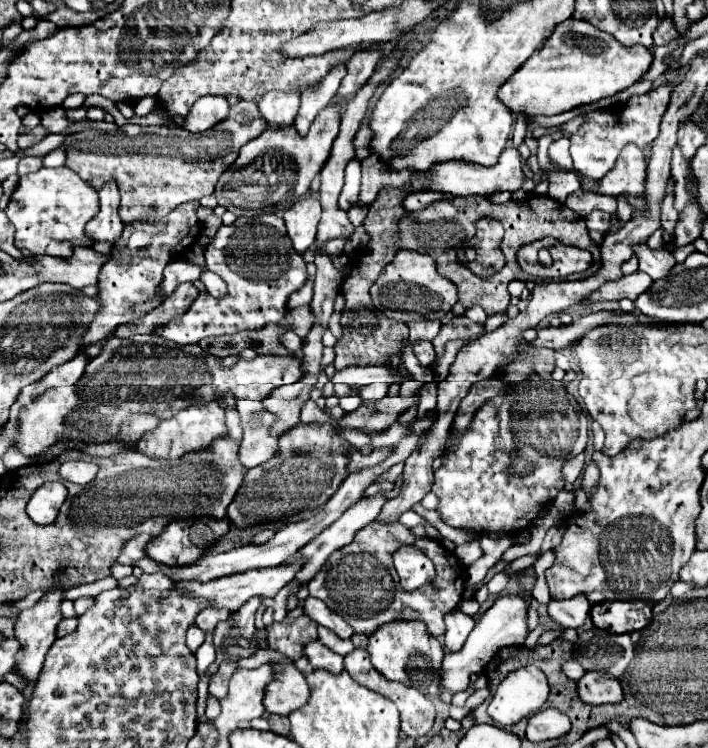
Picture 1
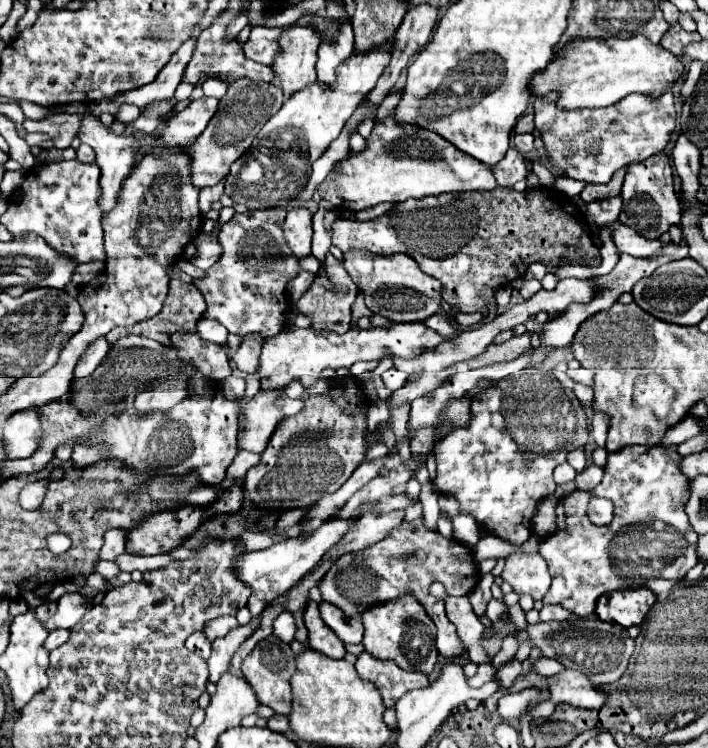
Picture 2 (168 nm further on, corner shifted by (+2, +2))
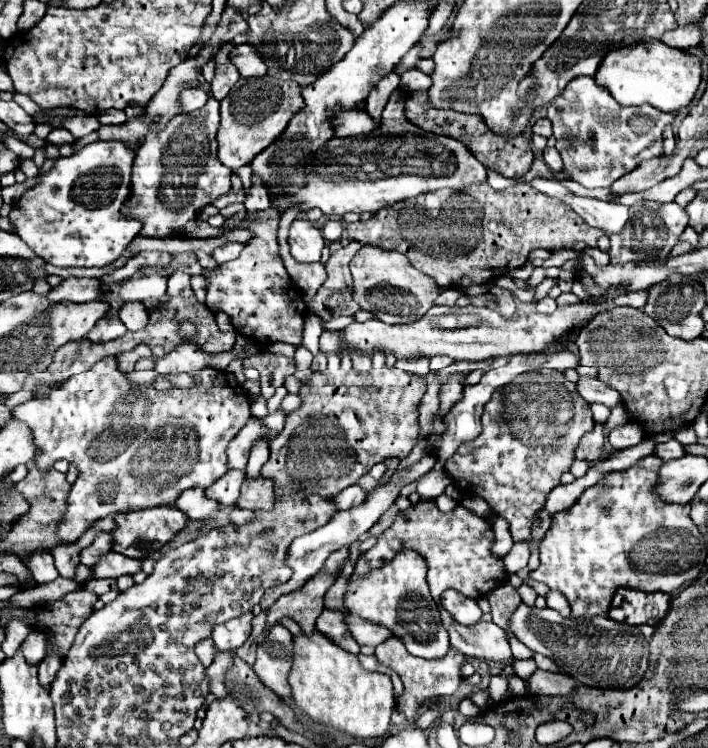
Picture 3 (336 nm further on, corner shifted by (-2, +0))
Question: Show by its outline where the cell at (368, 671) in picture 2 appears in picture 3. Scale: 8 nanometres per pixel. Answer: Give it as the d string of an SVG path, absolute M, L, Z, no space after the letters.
M390 637L388 641L384 641L384 643L380 643L380 645L376 647L374 657L378 659L380 665L386 665L386 667L390 667L394 673L400 675L400 679L402 679L402 683L404 683L404 691L402 691L402 695L396 697L396 711L404 713L408 721L412 721L412 717L418 717L420 707L422 707L428 699L440 697L440 695L454 695L456 689L460 687L460 683L464 681L464 677L462 677L462 665L466 663L466 657L460 655L460 653L456 653L454 649L450 649L444 659L426 661L426 659L420 659L420 657L410 655L410 653L404 649L404 643L402 643L398 637Z

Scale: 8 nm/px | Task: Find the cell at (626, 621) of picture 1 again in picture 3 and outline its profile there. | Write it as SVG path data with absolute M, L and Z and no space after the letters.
M618 589L608 617L614 621L628 621L628 625L656 625L668 611L670 595L644 593L638 589Z

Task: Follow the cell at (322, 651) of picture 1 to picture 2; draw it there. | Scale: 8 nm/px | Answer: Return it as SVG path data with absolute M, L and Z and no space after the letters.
M310 601L308 603L308 609L306 609L306 615L304 615L304 621L306 621L306 627L310 631L310 637L308 637L308 645L332 659L342 659L346 655L346 647L344 643L332 633L330 627L324 625L324 621L320 619L320 611L318 611L318 603Z

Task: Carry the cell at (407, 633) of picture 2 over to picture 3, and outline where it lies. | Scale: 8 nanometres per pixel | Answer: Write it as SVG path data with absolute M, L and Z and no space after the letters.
M412 549L400 551L392 563L372 571L368 577L350 575L346 593L346 607L350 613L368 619L376 625L384 625L394 637L400 637L408 653L422 659L440 659L448 653L448 633L440 623L438 605L434 603L426 583L426 563Z

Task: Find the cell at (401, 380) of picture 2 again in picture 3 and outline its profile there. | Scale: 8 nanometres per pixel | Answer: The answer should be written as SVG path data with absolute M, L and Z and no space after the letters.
M420 357L420 359L400 359L400 361L396 361L396 367L406 371L406 373L418 375L418 377L426 377L430 373L426 357Z

